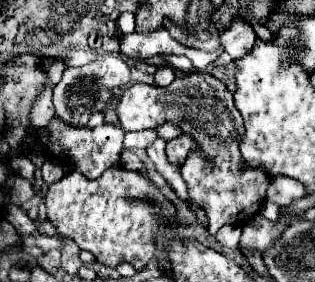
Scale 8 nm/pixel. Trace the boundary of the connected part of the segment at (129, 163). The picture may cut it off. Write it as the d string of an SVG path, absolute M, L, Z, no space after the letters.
M128 149L122 151L122 155L120 155L120 165L122 165L124 169L130 169L130 171L140 171L140 173L146 171L146 167L144 167L144 163L138 159L138 155L132 153L132 151L128 151Z

